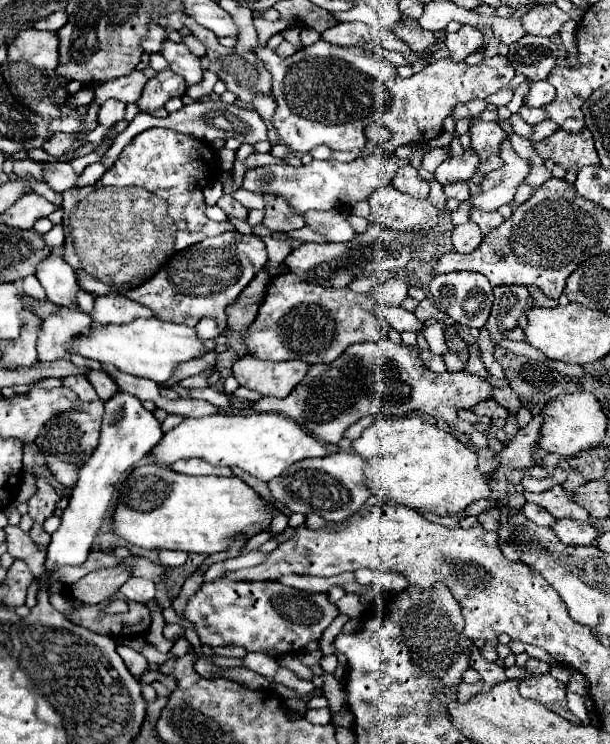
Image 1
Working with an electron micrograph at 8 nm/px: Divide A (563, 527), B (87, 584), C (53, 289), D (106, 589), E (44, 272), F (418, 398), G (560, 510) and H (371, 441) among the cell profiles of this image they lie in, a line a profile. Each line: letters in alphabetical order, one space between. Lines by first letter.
A
B D
C E
F
G
H

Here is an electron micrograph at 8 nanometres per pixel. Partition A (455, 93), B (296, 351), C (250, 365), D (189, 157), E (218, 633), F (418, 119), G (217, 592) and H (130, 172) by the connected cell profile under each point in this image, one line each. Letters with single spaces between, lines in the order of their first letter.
A F
B
C
D H
E G

